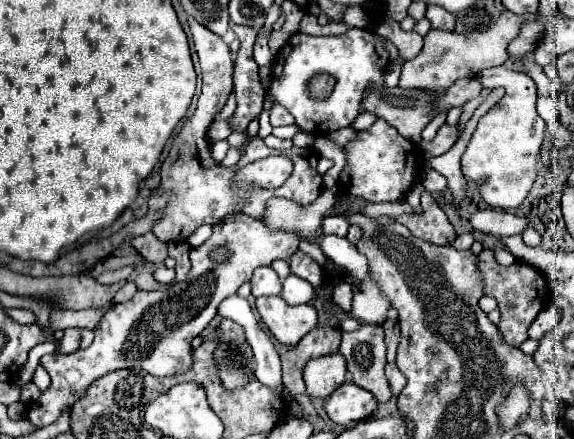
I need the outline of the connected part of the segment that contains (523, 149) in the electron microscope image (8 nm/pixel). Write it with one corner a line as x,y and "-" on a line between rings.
504,66
479,71
479,81
484,88
504,88
505,99
479,119
477,129
461,157
461,173
479,185
483,199
491,207
515,209
523,203
537,177
539,149
547,137
547,125
535,109
537,87
529,75
509,71

